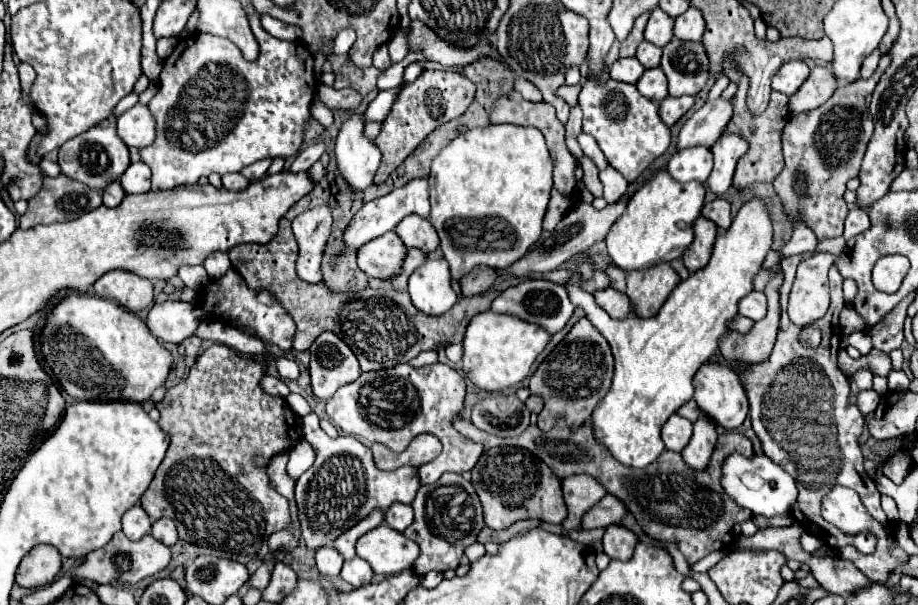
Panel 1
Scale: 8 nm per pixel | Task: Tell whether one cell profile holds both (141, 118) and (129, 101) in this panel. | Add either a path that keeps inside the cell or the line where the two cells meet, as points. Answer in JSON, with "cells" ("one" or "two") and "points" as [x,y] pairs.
{"cells":"two","points":[[116,119],[139,103]]}

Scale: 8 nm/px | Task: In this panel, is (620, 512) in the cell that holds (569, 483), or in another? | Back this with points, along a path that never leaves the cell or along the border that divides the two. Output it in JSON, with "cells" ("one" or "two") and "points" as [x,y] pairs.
{"cells":"two","points":[[583,528],[583,516],[593,506],[595,506],[595,504],[598,504],[608,493]]}

